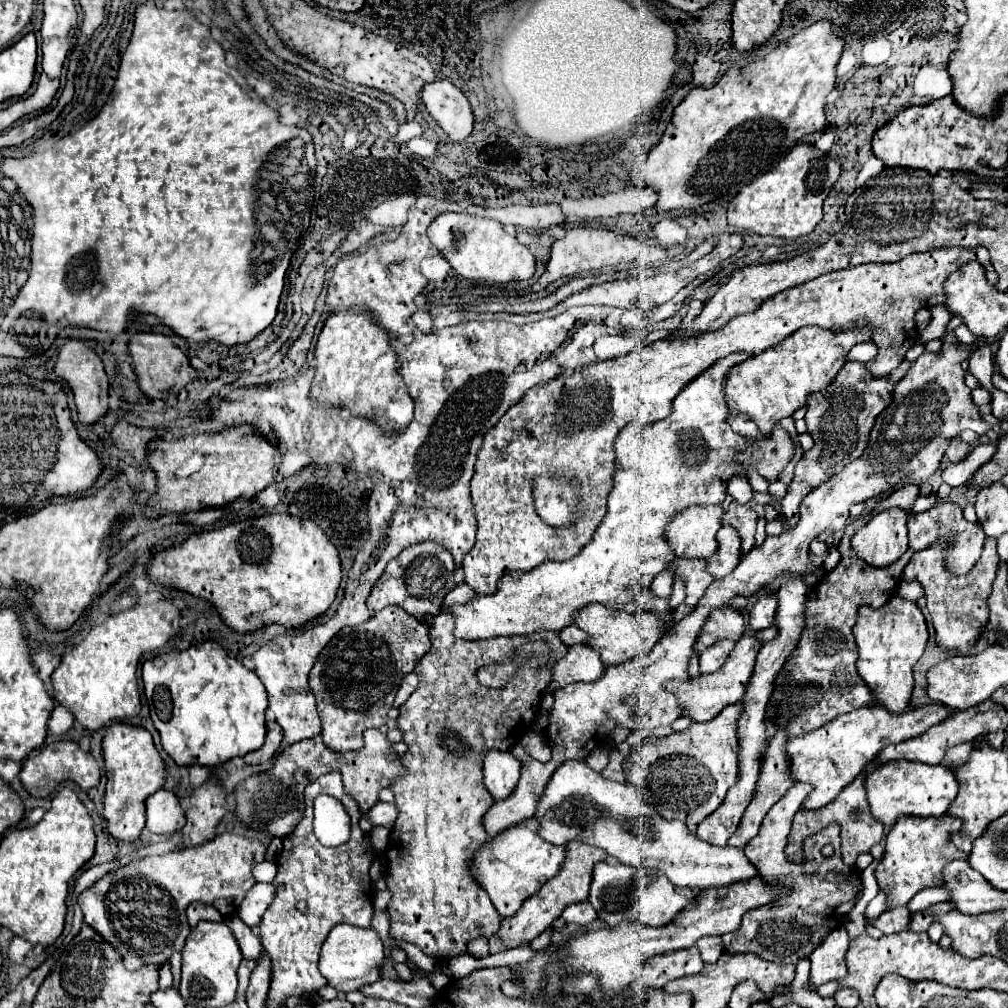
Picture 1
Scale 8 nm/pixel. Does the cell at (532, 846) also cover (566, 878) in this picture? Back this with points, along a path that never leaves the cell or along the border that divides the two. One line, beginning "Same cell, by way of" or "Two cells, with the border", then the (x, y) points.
Two cells, with the border (503, 918), (515, 915), (525, 902), (525, 899), (534, 895), (549, 879), (557, 875), (565, 860), (565, 846)

